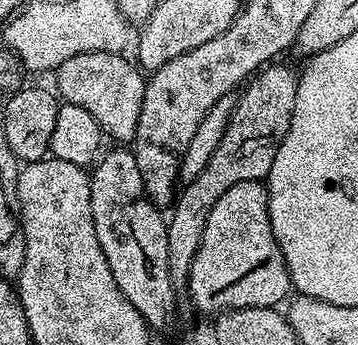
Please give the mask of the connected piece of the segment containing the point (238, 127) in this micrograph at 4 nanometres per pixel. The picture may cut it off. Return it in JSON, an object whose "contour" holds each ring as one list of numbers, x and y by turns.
{"contour":[[271,62,265,65,241,89,242,97,239,98,238,104,236,100,236,107,231,111,224,134,216,146,216,154,208,158,208,166,204,166,204,170,200,170,198,177,191,184,185,185,173,201,174,213,169,213,166,229,168,230,168,266,175,289,182,290,187,287,190,267,196,258,196,250,200,246,200,238,204,234,208,214,212,214,212,206,216,206,216,202,220,202,220,197,227,190,232,190,236,182,265,181,270,175,276,150,280,150,280,142,284,142,288,134,288,126,292,122,292,110,296,110,299,78,297,71,293,72,288,65,278,63,282,62]]}

